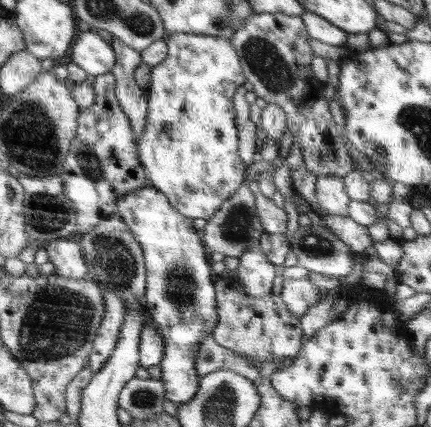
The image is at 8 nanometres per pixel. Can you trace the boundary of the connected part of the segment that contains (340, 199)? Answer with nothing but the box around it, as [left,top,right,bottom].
[315,177,351,216]

